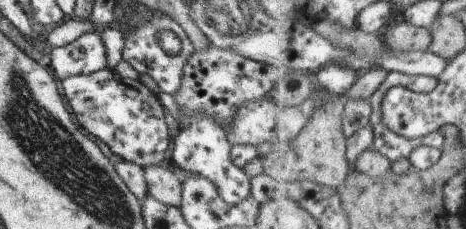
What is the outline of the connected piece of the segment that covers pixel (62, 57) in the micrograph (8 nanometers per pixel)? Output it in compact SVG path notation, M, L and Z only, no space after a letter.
M98 31L51 52L50 70L64 81L78 74L90 75L107 65L105 45Z

